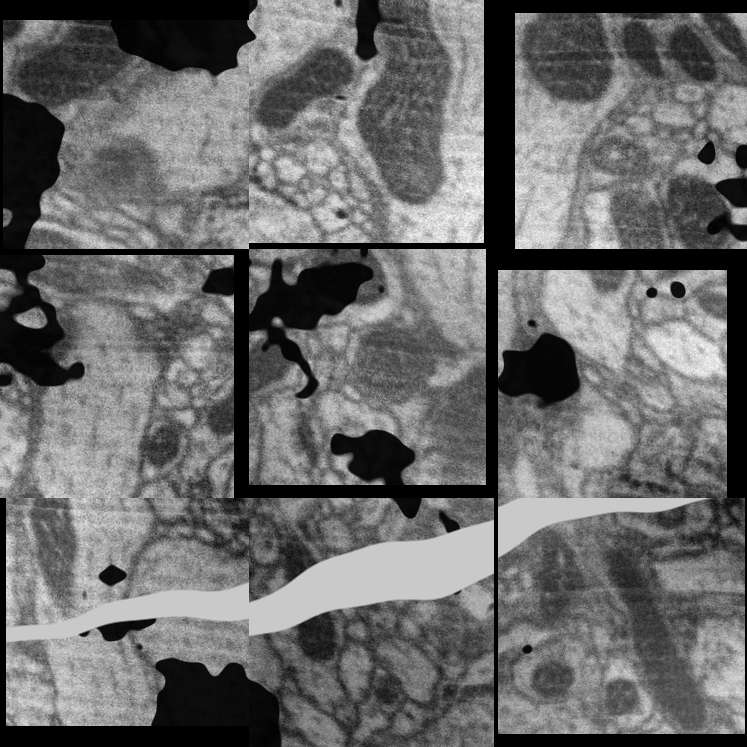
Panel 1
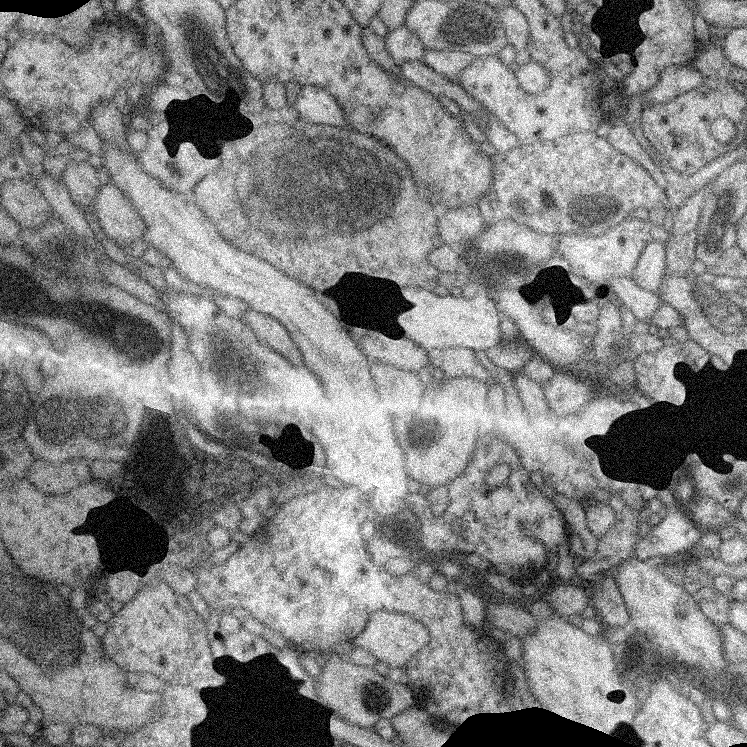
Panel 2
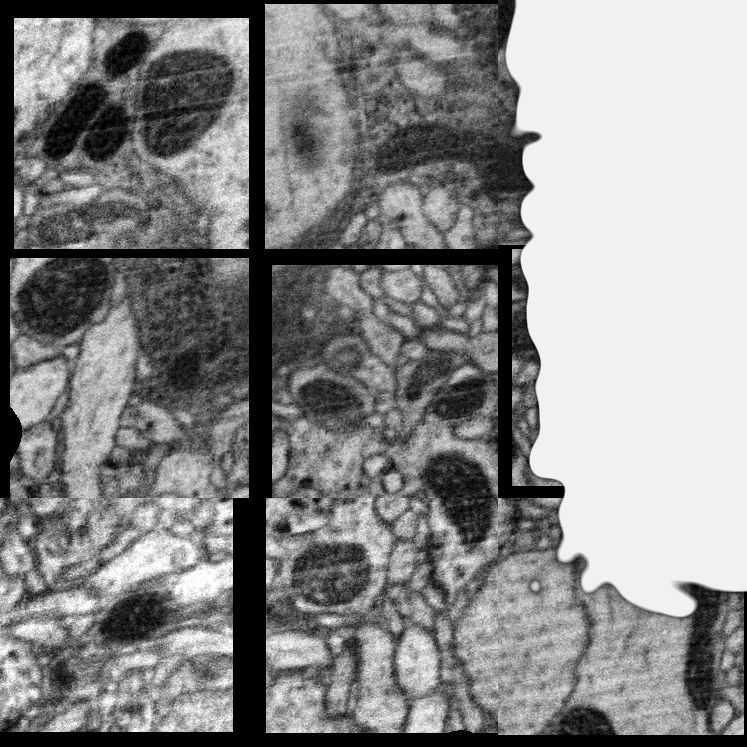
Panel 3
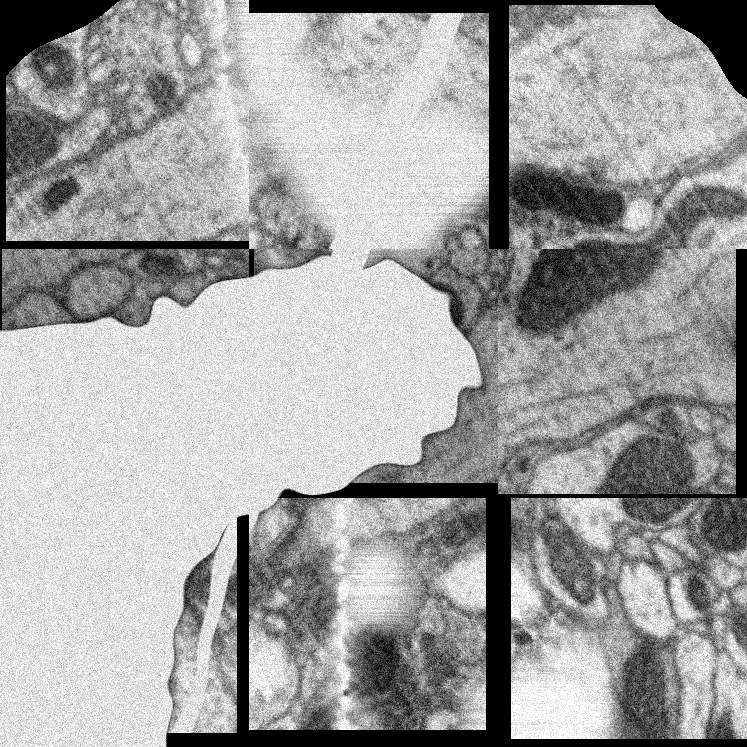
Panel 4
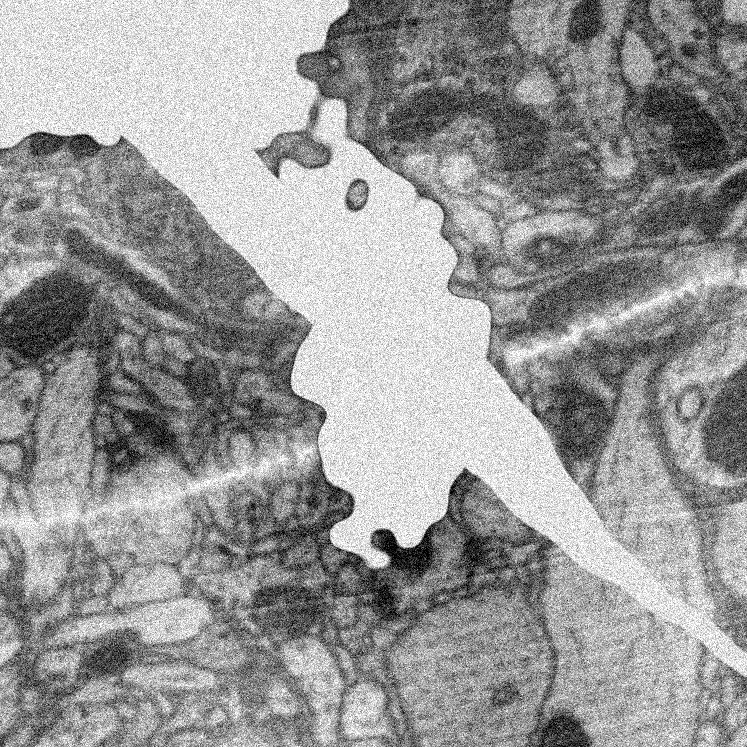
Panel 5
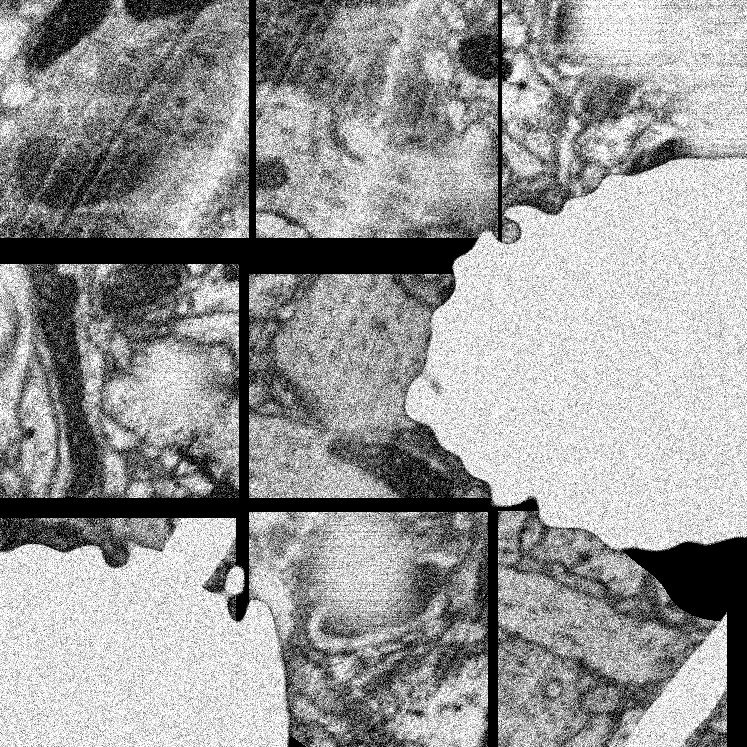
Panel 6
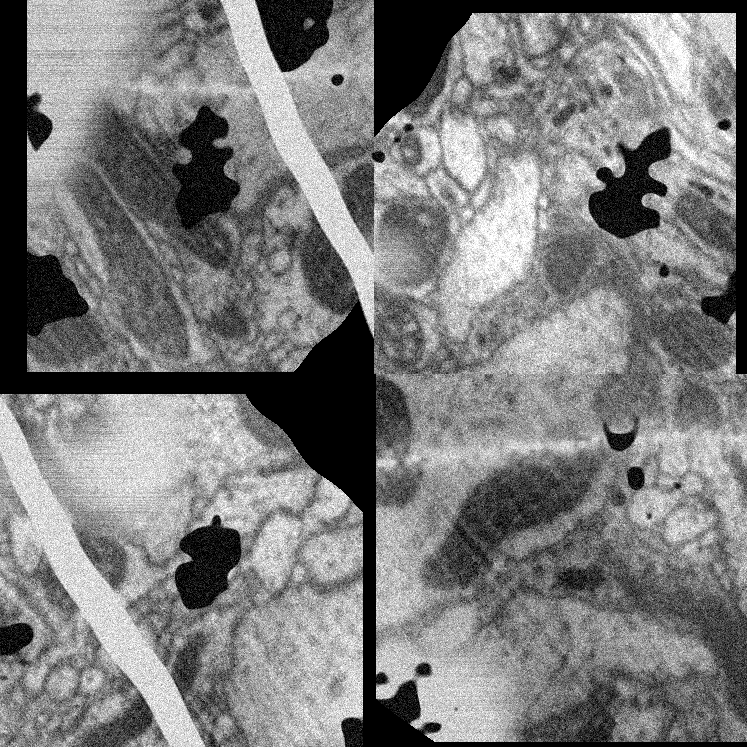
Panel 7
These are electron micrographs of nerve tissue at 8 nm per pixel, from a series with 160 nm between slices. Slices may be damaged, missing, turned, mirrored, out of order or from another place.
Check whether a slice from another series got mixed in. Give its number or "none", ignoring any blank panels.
2

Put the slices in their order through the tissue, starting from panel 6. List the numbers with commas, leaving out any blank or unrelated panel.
6, 5, 3, 7, 1, 4

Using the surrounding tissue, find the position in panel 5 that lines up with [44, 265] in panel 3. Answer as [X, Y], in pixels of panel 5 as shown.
[25, 276]

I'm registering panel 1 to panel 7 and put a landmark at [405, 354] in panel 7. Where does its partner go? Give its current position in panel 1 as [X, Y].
[613, 151]

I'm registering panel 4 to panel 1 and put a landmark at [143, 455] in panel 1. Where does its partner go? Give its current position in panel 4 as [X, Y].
[155, 254]

